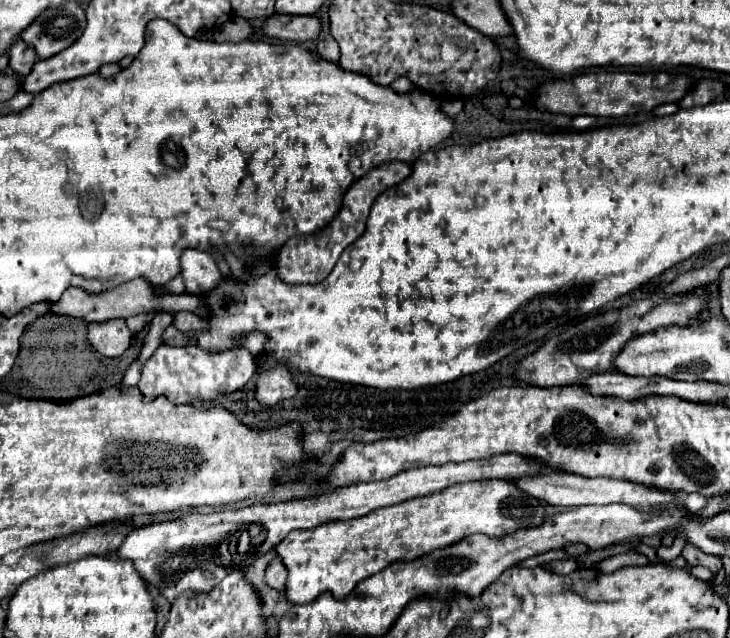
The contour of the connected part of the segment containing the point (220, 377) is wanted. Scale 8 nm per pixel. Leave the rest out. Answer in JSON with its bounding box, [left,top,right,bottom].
[138,345,256,405]

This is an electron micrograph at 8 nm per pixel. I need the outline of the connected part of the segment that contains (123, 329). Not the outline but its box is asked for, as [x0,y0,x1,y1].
[88,319,132,357]

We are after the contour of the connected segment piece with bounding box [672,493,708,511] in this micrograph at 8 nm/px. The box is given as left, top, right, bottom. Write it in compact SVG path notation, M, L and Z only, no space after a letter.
M672 493L672 495L676 495L686 507L688 507L688 511L698 511L698 509L702 509L706 503L708 503L708 497L702 497L702 495L686 495L686 493Z

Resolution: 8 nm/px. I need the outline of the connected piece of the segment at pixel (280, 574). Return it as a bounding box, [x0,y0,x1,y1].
[264,559,286,593]

